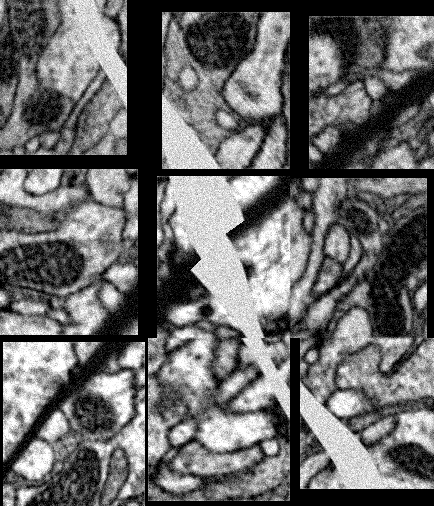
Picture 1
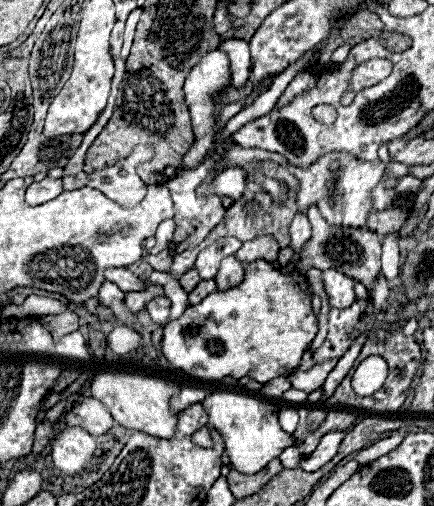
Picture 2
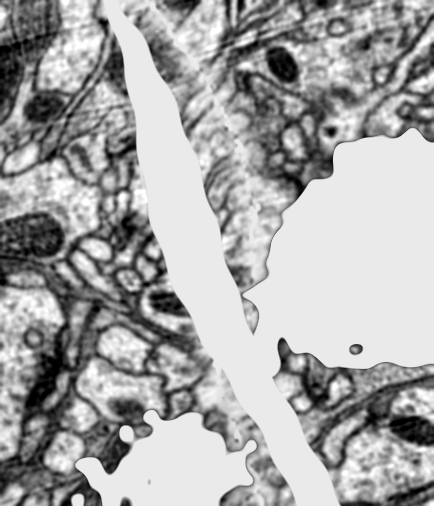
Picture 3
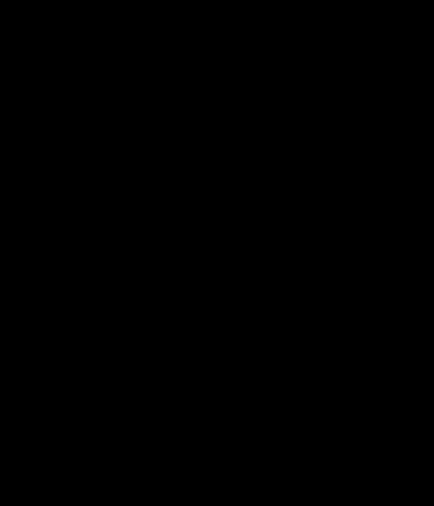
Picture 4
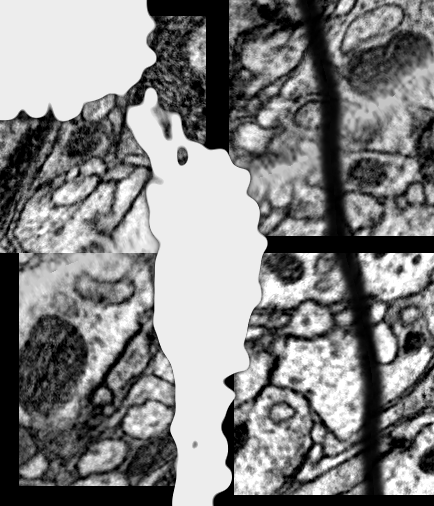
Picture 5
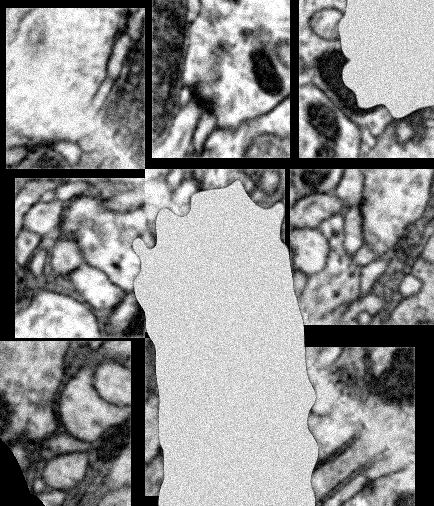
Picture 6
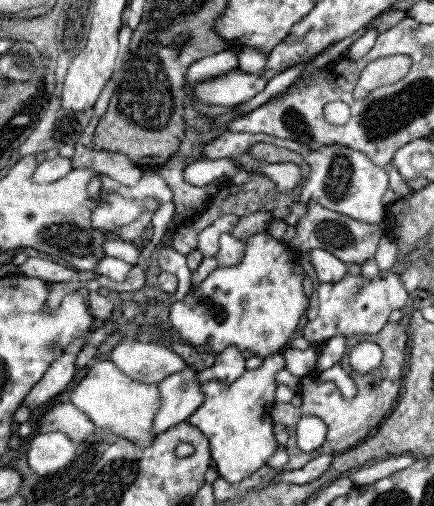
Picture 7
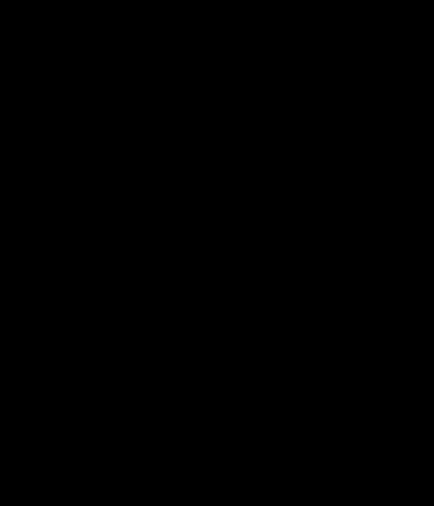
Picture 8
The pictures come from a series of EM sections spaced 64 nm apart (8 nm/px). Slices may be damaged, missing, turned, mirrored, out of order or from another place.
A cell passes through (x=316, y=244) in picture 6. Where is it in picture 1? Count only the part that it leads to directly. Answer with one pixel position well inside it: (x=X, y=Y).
(x=338, y=239)

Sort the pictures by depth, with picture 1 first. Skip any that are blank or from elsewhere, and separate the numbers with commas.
1, 3, 2, 7, 5, 6

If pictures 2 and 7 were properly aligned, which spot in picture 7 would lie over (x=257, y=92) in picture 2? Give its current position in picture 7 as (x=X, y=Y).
(x=273, y=89)

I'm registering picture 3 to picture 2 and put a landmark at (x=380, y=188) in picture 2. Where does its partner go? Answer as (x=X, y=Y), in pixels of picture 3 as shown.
(x=386, y=118)

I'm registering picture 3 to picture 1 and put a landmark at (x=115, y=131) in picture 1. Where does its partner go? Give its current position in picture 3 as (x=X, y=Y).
(x=106, y=123)

